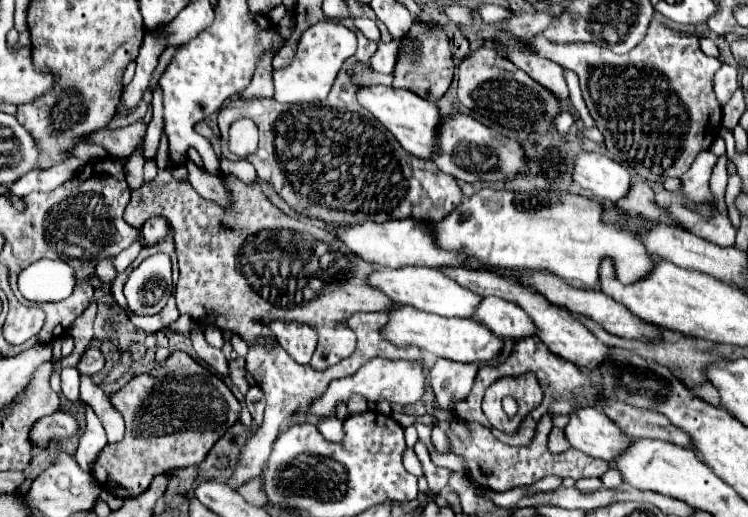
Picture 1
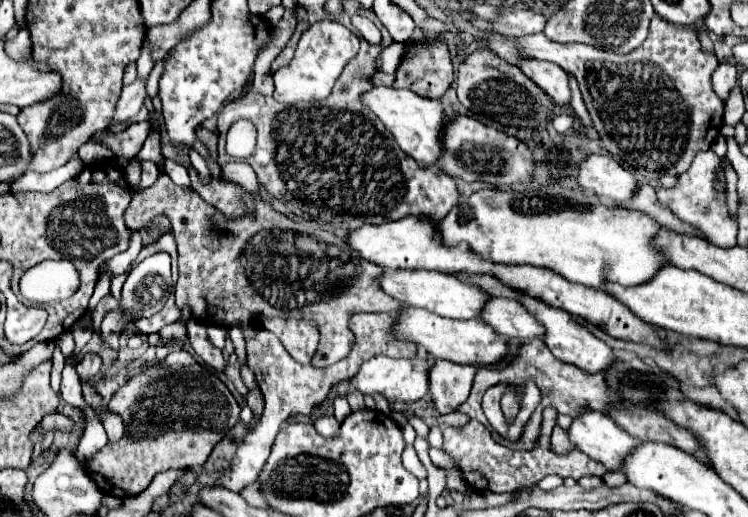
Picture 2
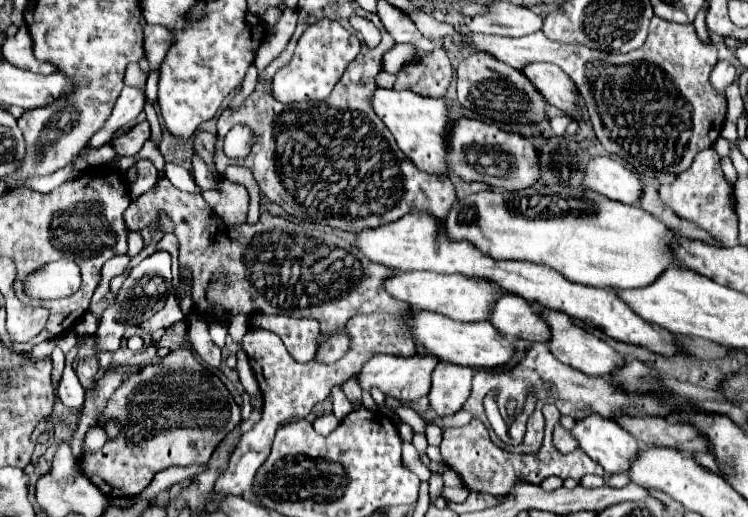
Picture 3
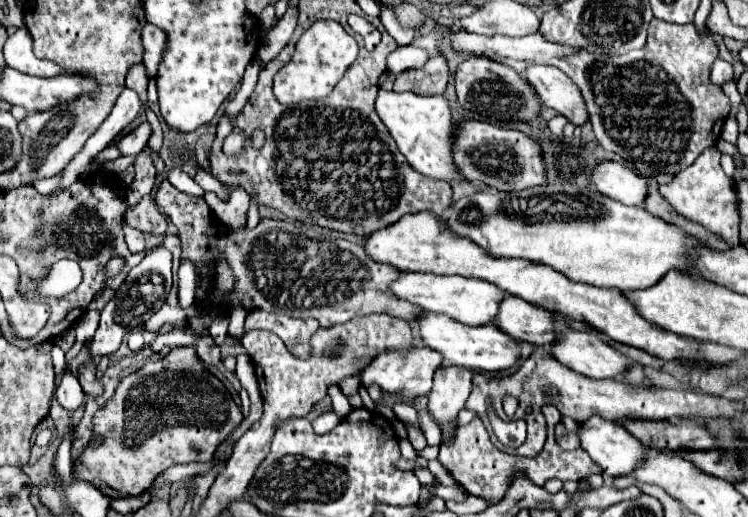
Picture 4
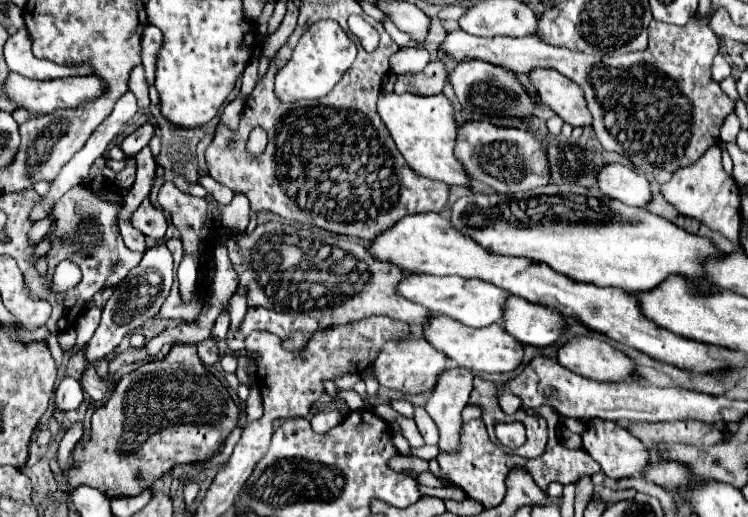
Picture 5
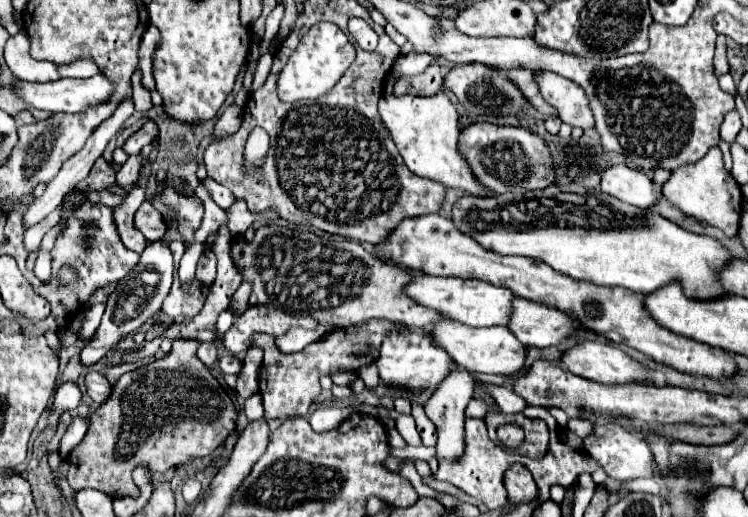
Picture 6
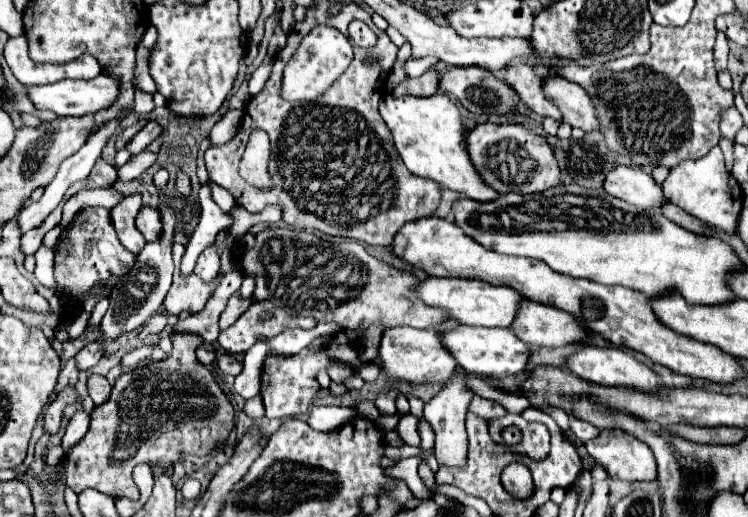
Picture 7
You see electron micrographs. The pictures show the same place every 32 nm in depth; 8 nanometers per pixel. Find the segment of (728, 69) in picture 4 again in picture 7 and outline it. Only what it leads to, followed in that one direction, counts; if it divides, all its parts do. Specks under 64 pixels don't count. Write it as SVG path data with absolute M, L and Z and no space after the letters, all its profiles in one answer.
M718 32L716 46L714 46L714 60L716 60L716 70L726 70L726 58L728 58L728 38Z

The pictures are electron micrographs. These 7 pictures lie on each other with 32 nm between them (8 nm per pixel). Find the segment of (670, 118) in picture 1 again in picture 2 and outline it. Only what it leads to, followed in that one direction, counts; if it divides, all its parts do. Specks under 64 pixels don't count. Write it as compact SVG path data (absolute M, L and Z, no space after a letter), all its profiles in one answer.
M654 16L644 44L628 54L614 54L612 50L604 50L600 46L590 44L558 44L548 40L542 32L524 38L504 38L500 34L494 34L482 40L482 46L494 50L502 60L508 60L510 64L516 64L516 56L528 56L554 62L566 72L574 74L578 78L578 86L592 116L594 128L600 132L604 148L610 154L618 156L640 180L660 180L666 174L684 174L690 168L694 156L702 150L708 150L720 134L724 104L712 92L710 80L712 72L718 68L720 62L714 54L702 50L694 28L678 28L670 22L660 22L660 18Z

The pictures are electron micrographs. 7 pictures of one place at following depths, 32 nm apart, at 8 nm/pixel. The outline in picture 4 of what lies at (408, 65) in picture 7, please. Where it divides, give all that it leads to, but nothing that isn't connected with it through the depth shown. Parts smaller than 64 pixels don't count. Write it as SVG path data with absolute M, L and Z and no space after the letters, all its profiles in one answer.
M412 44L408 46L398 46L394 52L388 54L386 58L386 70L392 74L398 74L404 66L408 68L420 68L420 64L424 64L424 60L428 60L428 52L422 48L416 48Z

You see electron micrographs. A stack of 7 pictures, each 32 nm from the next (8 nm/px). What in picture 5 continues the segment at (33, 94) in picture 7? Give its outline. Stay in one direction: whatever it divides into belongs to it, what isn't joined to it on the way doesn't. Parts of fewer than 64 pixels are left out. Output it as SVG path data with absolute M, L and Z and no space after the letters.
M8 72L8 78L4 82L6 96L26 108L28 112L54 112L56 108L76 108L78 104L92 100L100 96L104 90L104 84L96 76L72 76L72 78L54 78L54 80L34 80L20 76L18 72Z

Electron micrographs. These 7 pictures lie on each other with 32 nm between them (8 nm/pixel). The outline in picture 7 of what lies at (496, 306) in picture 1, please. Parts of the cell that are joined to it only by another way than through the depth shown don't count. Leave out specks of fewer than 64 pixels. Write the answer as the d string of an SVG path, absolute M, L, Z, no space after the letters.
M530 300L520 302L510 328L524 344L530 344L532 348L562 346L584 340L586 336L586 328L582 328L568 312Z

